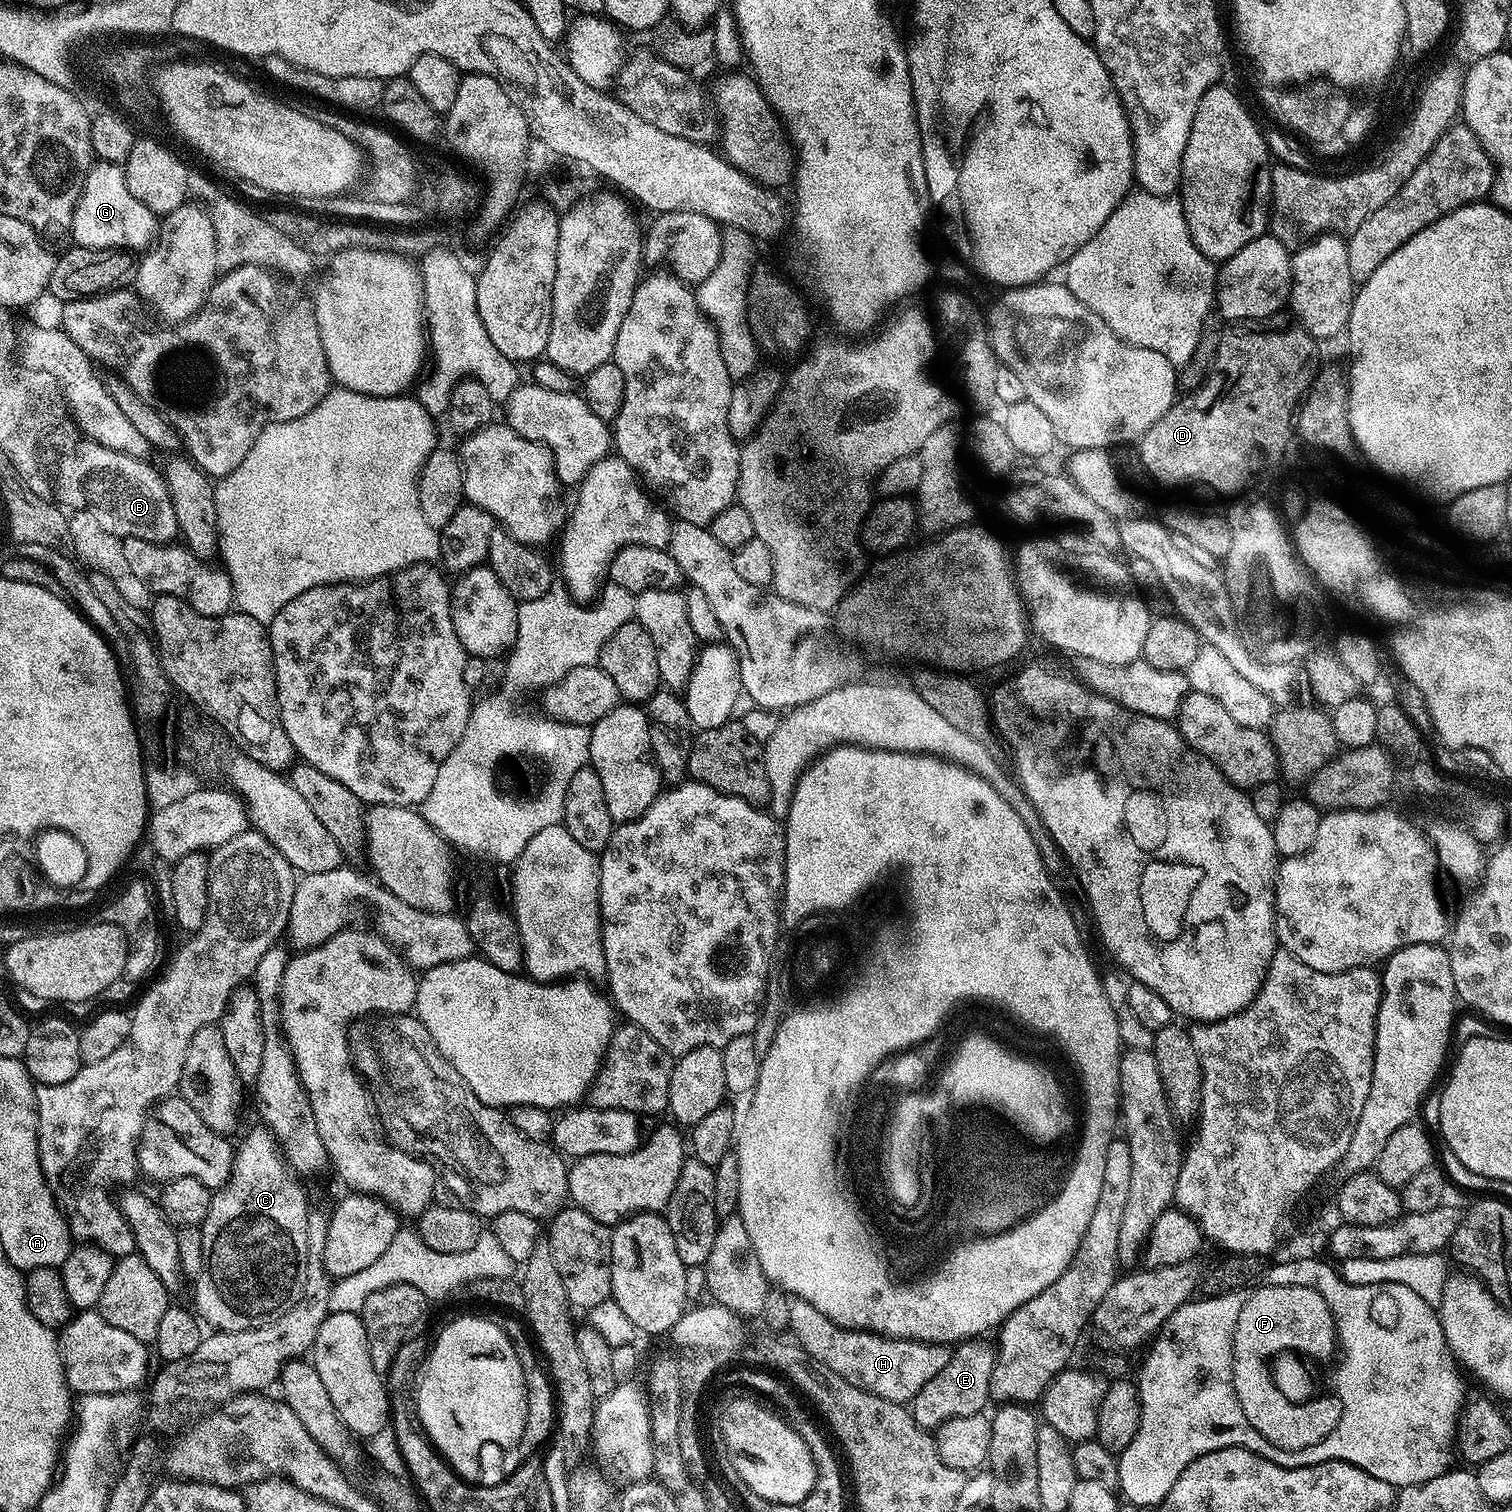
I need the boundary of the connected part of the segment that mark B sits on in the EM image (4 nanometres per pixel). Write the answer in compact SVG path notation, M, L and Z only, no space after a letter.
M88 442L85 445L77 456L65 462L60 474L59 497L67 507L75 510L83 505L94 514L102 529L123 539L140 538L156 544L175 541L178 529L174 506L161 473L157 469L155 472L147 459L122 454L101 444Z

